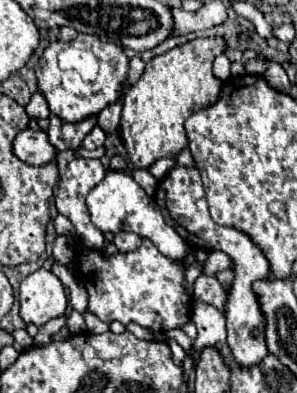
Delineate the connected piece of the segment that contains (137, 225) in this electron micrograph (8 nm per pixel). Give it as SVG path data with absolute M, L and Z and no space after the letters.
M107 171L105 179L91 189L87 195L87 207L91 213L91 223L101 229L103 233L119 233L119 231L133 231L141 237L147 237L153 241L153 245L171 259L185 259L187 253L193 249L187 245L187 241L165 223L159 207L153 203L153 199L135 183L135 179L129 173L123 171Z

